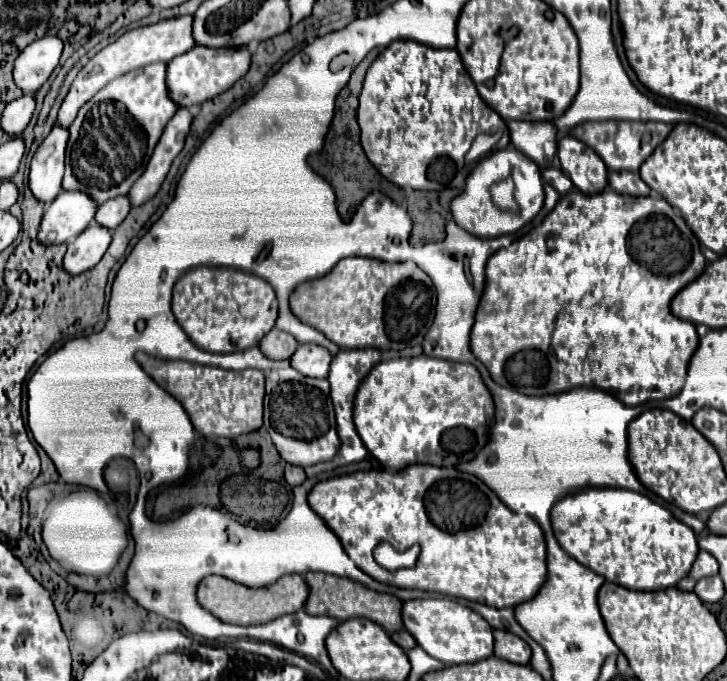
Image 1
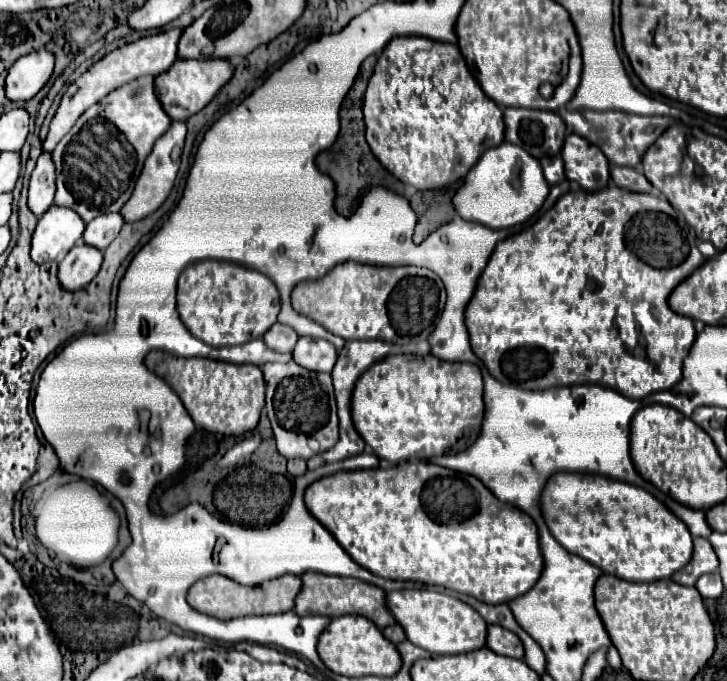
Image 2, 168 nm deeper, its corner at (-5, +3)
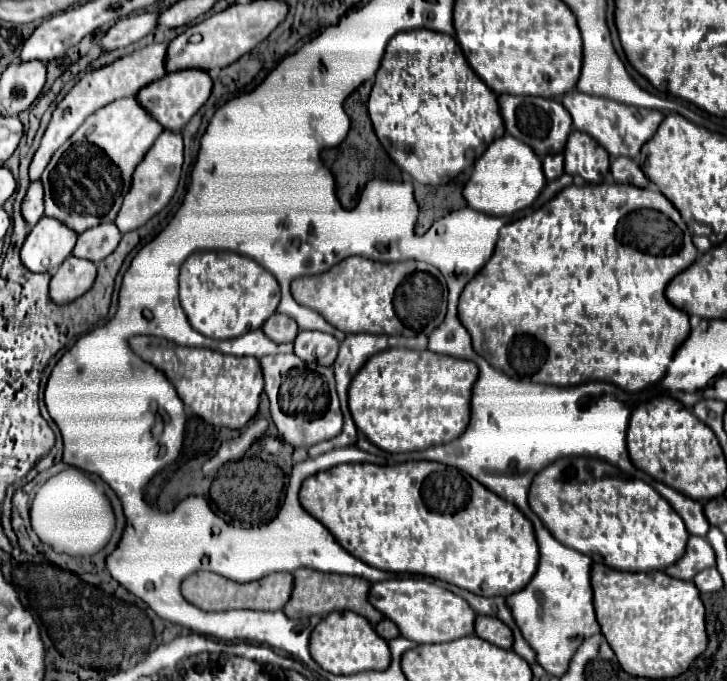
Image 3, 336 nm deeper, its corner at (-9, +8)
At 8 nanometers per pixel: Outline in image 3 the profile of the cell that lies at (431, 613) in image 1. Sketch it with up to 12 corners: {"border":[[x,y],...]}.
{"border":[[423,579],[371,587],[371,603],[415,643],[475,631],[459,595]]}

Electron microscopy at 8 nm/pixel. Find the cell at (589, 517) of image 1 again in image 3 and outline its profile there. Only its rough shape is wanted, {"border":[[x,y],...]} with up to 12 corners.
{"border":[[557,459],[529,505],[557,541],[665,571],[689,541],[645,481]]}

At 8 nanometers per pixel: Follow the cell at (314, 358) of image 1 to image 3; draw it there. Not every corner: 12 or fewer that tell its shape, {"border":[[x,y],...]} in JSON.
{"border":[[299,331],[295,353],[333,365],[339,343],[323,331]]}

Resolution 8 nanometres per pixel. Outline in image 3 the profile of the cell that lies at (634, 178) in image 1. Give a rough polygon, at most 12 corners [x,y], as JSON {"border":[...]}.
{"border":[[617,157],[611,175],[617,183],[647,187],[635,159]]}

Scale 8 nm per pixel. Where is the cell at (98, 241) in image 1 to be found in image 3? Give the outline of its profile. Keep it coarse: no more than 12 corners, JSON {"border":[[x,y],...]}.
{"border":[[69,255],[49,295],[59,305],[81,297],[97,277],[93,261]]}

